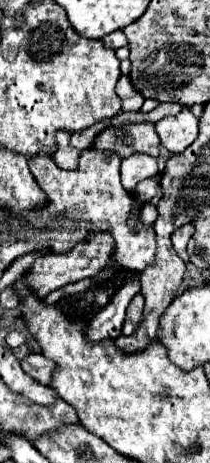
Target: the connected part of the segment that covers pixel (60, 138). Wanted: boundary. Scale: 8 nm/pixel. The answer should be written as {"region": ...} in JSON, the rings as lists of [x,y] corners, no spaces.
{"region":[[[57,131],[55,139],[57,139],[57,151],[53,153],[53,161],[61,169],[73,169],[73,165],[77,165],[79,149],[69,145],[69,131]]]}

